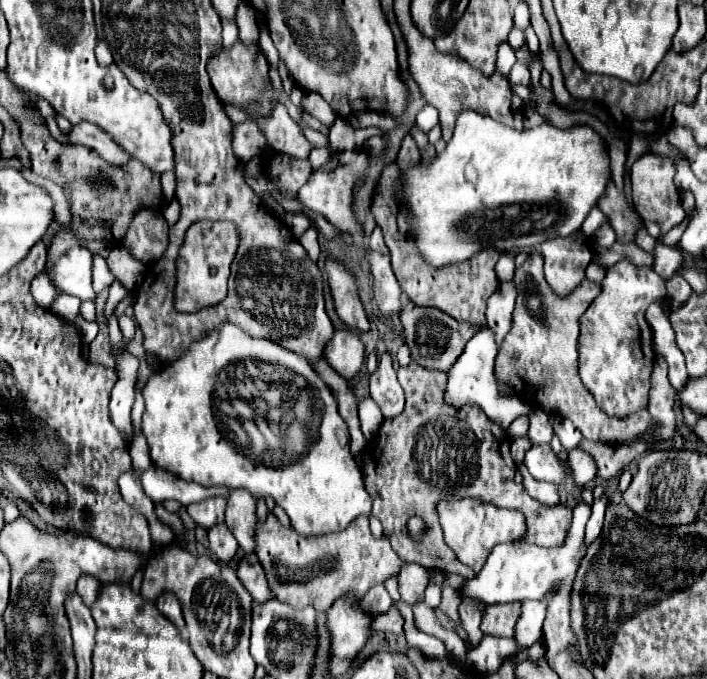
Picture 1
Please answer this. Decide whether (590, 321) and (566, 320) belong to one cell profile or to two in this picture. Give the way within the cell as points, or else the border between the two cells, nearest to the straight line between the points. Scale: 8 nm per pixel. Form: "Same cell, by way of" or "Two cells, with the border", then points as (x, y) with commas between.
Two cells, with the border (601, 284), (601, 293), (593, 300), (593, 303), (587, 308), (587, 311), (580, 319), (580, 336), (578, 339), (579, 376)

